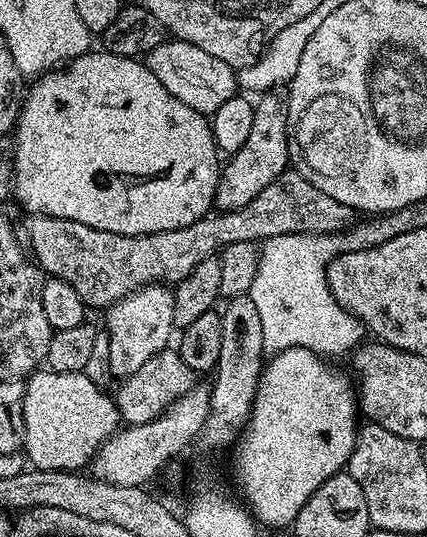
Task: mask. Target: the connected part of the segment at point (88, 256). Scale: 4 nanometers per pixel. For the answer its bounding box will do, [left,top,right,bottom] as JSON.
[23,168,355,308]

